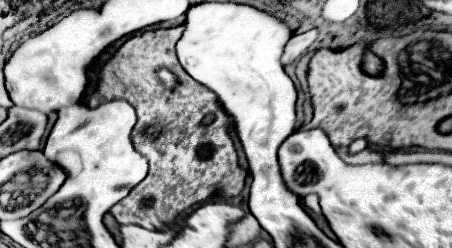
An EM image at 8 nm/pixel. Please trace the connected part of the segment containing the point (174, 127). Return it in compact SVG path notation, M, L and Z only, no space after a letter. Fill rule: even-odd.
M177 26L177 28L167 28L167 30L163 30L163 28L147 30L143 34L131 36L113 54L113 58L103 66L99 86L87 100L87 104L93 108L97 108L101 102L125 100L137 112L137 124L135 124L131 136L133 136L133 144L135 144L137 152L141 152L149 160L149 174L141 184L137 184L129 192L127 198L123 198L121 202L117 202L111 208L111 214L115 216L115 220L119 224L135 224L135 226L141 226L147 230L161 230L161 226L171 226L177 220L177 216L183 214L185 210L189 210L191 206L207 202L215 196L223 196L223 198L239 196L245 186L247 172L239 166L233 140L229 138L229 132L227 132L227 128L233 124L233 118L223 110L223 106L219 104L219 100L215 98L215 94L209 88L195 82L179 66L179 60L175 56L175 42L179 40L181 32L183 32L183 28ZM159 68L169 68L177 76L179 86L173 90L167 88L157 76Z

